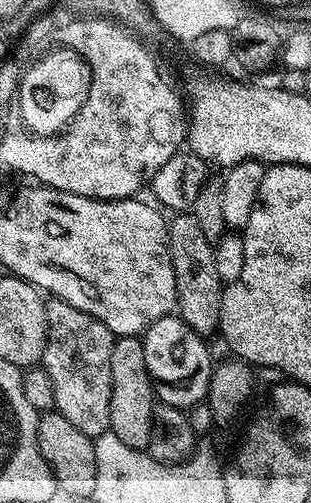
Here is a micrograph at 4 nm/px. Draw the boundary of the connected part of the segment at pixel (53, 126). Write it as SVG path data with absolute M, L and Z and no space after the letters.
M63 46L57 49L45 53L35 66L26 72L19 84L16 98L20 106L18 114L23 125L33 134L61 133L87 102L88 90L91 88L90 65L74 50Z

